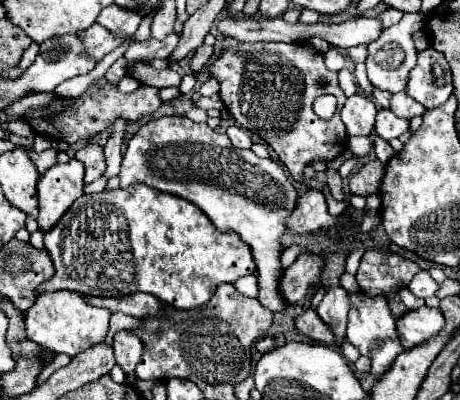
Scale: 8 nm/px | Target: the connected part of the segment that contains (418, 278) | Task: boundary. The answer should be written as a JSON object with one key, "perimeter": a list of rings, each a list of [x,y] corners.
{"perimeter":[[[421,270],[413,276],[411,284],[409,284],[409,290],[417,296],[417,298],[427,298],[427,296],[433,296],[437,292],[439,284],[429,276],[429,272]]]}

